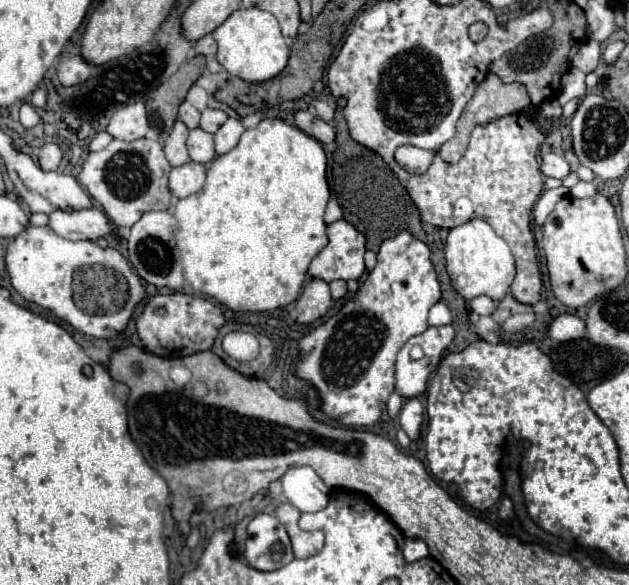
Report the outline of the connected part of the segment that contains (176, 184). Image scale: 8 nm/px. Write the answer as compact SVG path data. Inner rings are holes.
M190 160L182 166L172 168L168 176L168 188L174 194L174 198L186 198L202 190L204 180L206 180L206 166Z

